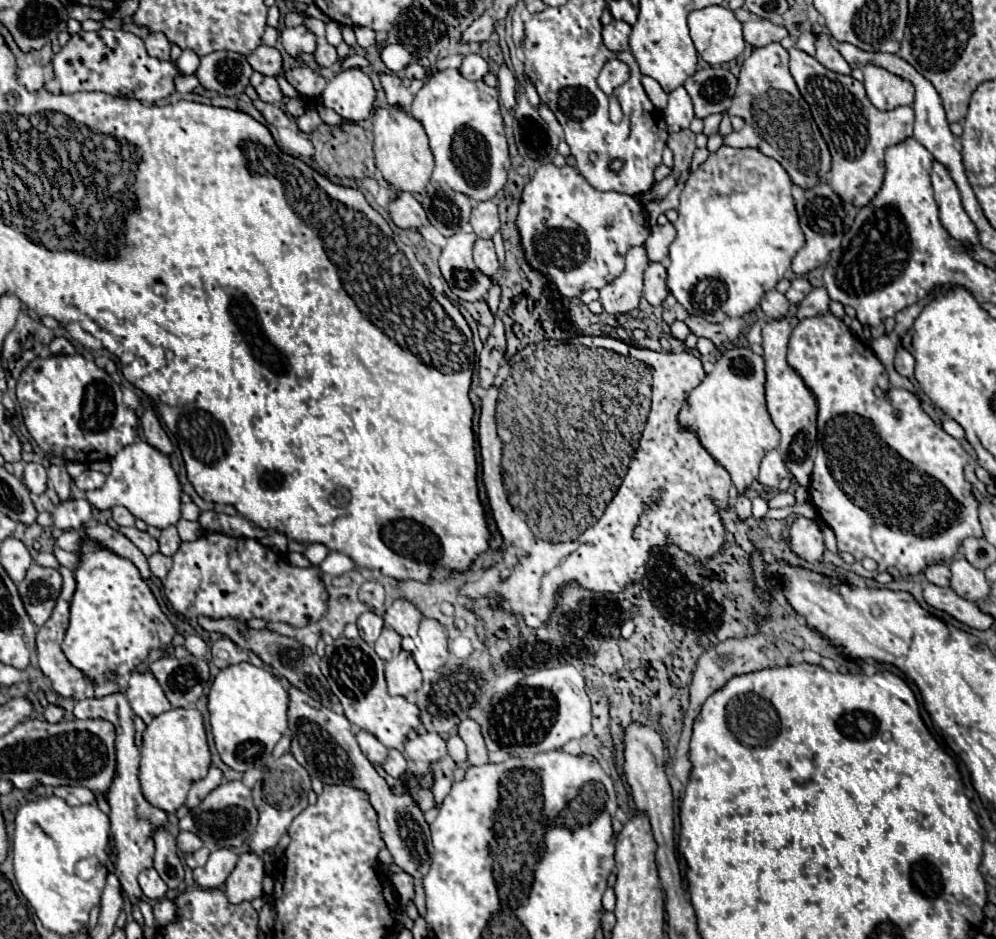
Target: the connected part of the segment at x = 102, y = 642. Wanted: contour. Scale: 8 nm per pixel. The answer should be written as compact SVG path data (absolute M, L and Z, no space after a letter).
M86 536L80 540L78 558L80 562L74 570L78 590L72 596L70 626L62 640L62 652L94 686L128 678L132 670L148 660L150 650L170 648L176 628L162 612L148 582L128 558L120 558Z

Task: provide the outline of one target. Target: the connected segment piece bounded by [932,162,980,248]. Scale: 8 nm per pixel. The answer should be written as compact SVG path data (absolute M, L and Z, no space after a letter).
M934 162L932 186L934 186L934 198L936 198L936 204L940 210L942 226L962 246L966 246L966 248L976 246L980 242L978 234L976 234L976 226L972 226L972 220L964 212L962 202L960 202L960 192L956 188L954 180L950 178L948 170L940 162Z

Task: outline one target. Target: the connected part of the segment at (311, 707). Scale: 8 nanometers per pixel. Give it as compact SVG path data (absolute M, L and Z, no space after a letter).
M290 688L288 726L294 734L294 758L308 770L312 778L318 778L322 784L344 784L364 790L372 808L378 812L382 840L386 842L394 864L398 864L404 872L412 874L416 880L422 880L430 870L430 824L426 822L418 800L412 794L396 794L390 784L376 772L374 764L364 758L356 738L350 732L350 722L346 720L346 716L340 716L334 710L312 700L308 694Z

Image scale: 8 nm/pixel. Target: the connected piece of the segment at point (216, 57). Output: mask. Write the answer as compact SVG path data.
M212 52L200 58L200 66L196 70L196 78L200 86L220 96L240 96L248 80L252 76L252 68L242 54L236 52Z

